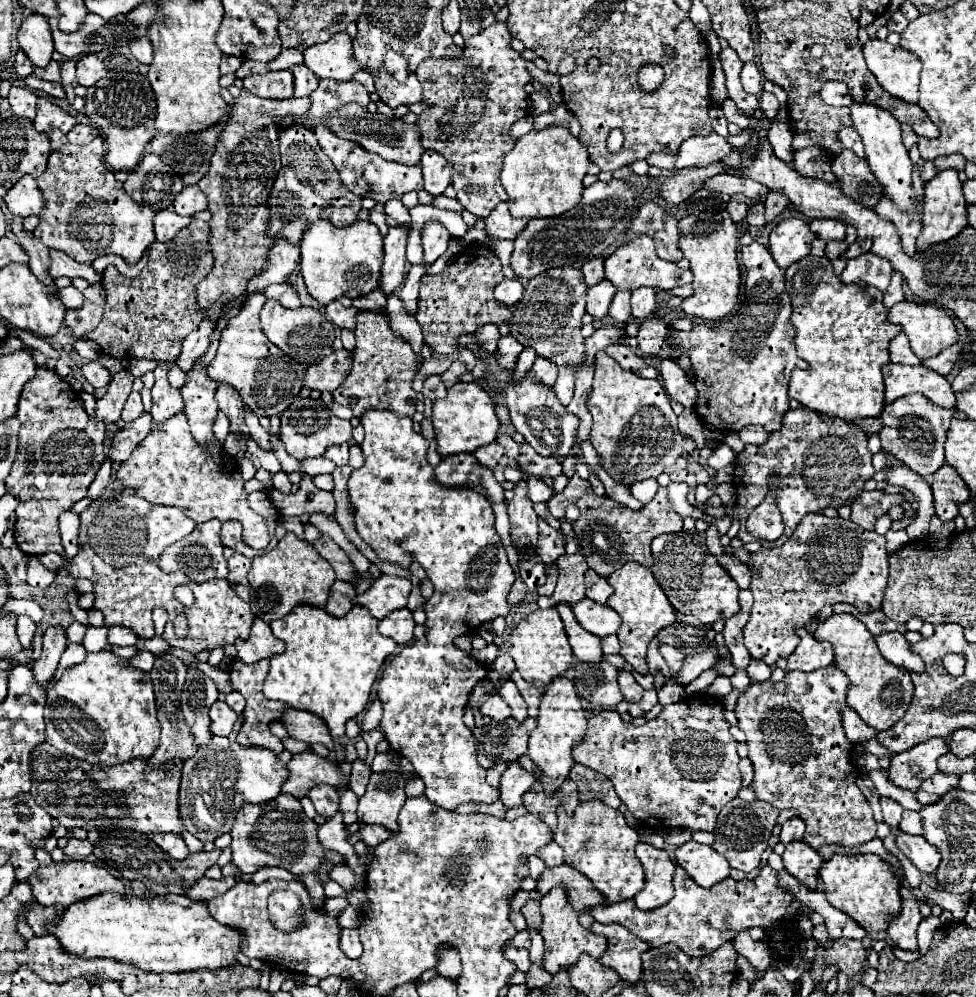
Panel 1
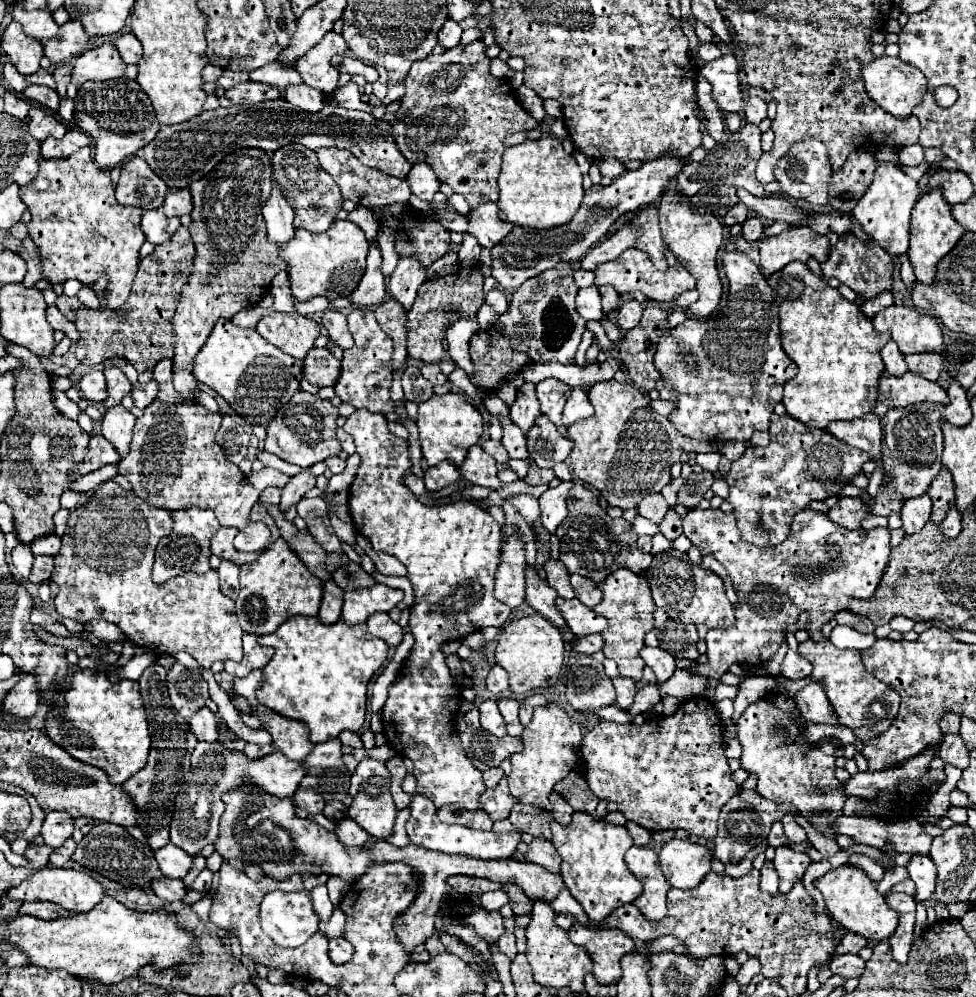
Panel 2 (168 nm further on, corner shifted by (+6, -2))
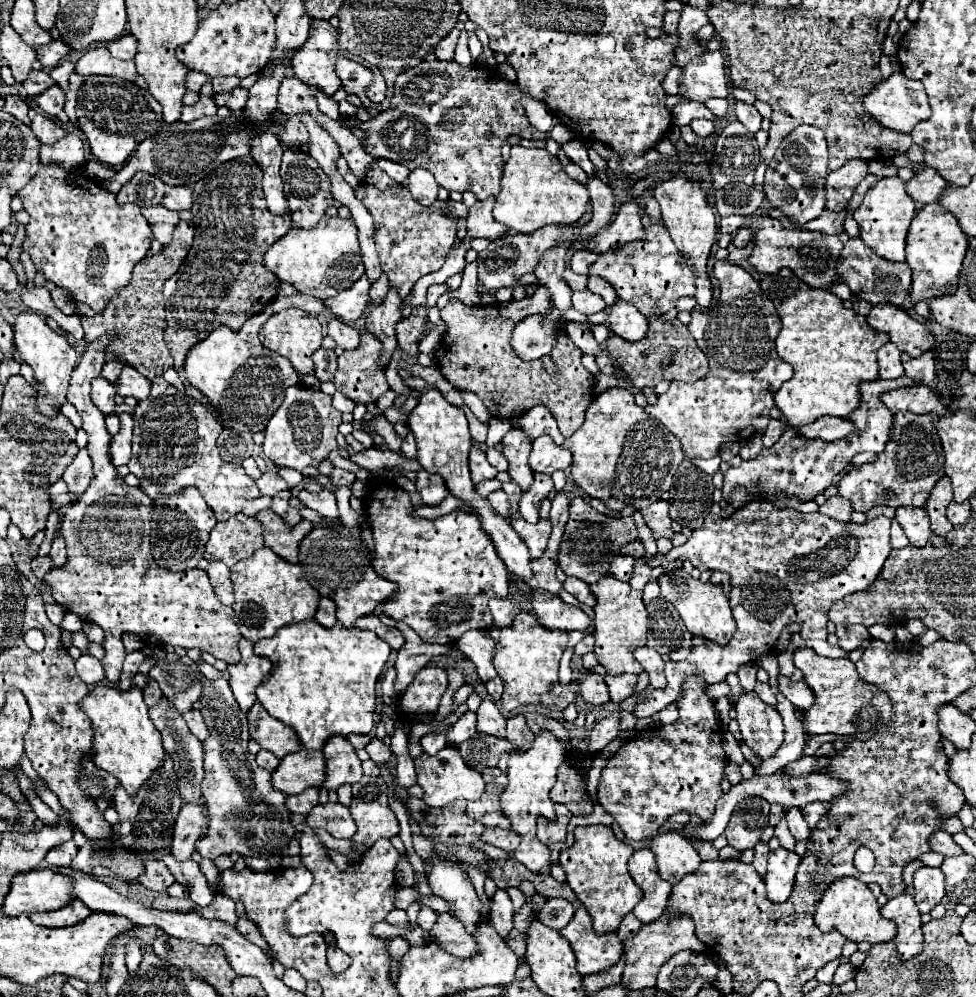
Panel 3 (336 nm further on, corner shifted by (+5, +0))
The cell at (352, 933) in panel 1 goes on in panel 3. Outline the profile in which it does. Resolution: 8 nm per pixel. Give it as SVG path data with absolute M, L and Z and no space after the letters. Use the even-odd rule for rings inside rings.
M328 947L328 965L334 973L342 973L350 967L350 957L338 947Z

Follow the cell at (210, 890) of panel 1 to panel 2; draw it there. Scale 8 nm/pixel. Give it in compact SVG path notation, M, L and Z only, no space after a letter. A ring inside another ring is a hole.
M161 877L161 879L153 881L151 889L157 893L157 897L161 897L167 903L181 901L187 895L187 889L185 889L183 881L173 881L173 879L167 879L167 877Z

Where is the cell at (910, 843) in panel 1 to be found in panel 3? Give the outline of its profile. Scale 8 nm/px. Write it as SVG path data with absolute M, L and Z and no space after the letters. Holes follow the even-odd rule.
M922 867L914 873L914 883L912 883L912 897L916 899L918 911L920 913L930 913L944 897L946 885L944 885L944 875L940 869L934 867Z

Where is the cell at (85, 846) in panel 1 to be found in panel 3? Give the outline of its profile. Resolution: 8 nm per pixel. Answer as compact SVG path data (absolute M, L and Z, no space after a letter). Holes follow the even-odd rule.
M70 839L70 841L60 843L58 847L50 849L48 855L46 855L46 863L48 863L50 867L70 867L76 851L78 851L78 847L76 847L76 843Z

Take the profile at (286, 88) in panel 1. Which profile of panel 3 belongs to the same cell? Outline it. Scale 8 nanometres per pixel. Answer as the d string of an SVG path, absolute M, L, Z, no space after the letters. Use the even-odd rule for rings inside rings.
M236 87L236 89L220 93L220 95L214 95L214 103L218 107L228 107L232 113L240 113L244 109L246 101L248 101L248 91L242 89L242 87Z

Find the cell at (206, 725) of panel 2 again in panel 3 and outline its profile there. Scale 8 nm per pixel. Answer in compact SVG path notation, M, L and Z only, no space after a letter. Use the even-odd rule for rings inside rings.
M190 709L190 711L186 711L186 713L184 713L184 719L186 719L186 723L188 723L188 727L190 727L192 735L196 735L200 741L204 741L204 739L206 739L206 735L210 735L210 731L208 731L208 727L206 727L206 723L204 723L204 719L202 719L200 711Z

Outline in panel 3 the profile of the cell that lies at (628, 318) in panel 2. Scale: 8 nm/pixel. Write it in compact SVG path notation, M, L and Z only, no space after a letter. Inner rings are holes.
M618 299L608 311L608 329L626 339L626 341L640 341L648 331L648 319L632 305Z

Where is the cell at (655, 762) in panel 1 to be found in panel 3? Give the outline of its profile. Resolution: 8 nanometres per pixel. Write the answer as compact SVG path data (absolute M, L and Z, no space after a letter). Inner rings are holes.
M690 677L682 683L680 697L676 699L678 705L678 721L664 727L650 727L630 739L620 751L606 763L600 785L598 785L598 801L600 805L614 815L616 823L624 831L626 839L650 839L658 833L660 825L678 811L688 811L698 815L702 821L708 821L714 815L714 805L722 795L722 773L726 765L726 755L722 749L722 727L716 717L714 699L706 695L708 683L698 677Z

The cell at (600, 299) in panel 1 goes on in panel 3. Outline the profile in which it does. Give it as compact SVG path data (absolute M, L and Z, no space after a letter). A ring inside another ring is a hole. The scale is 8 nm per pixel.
M578 291L578 293L572 293L572 307L584 315L590 315L590 313L600 313L600 311L606 311L606 303L602 303L602 297L592 293L592 291Z

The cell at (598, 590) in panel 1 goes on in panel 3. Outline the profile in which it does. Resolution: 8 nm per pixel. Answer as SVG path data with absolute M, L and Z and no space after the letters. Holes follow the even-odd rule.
M566 577L564 589L566 589L570 595L574 595L582 605L586 605L586 607L594 607L594 605L596 605L594 595L590 593L590 589L588 589L588 585L586 585L584 581L580 581L580 579L576 579L576 577Z

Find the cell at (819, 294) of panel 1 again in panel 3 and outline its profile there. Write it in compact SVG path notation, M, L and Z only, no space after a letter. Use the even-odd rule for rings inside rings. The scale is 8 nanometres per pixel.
M782 269L782 271L778 271L778 273L774 273L774 275L766 275L766 277L762 277L762 281L760 281L760 289L768 295L768 299L776 305L776 309L778 309L778 315L780 315L780 319L782 319L782 331L778 333L778 337L776 337L776 351L778 351L778 357L780 359L784 359L786 363L790 363L792 365L792 369L794 369L794 377L790 379L790 381L786 381L782 387L780 387L780 391L774 395L774 403L776 403L776 407L782 411L782 415L786 417L786 421L792 425L792 427L800 427L800 425L806 425L806 423L812 423L814 419L818 419L818 417L824 417L824 415L834 415L834 417L848 417L856 407L858 407L858 403L860 403L860 391L858 391L858 385L860 385L860 381L864 381L864 379L878 379L878 363L876 363L876 351L884 345L884 343L888 343L890 339L888 339L888 335L886 333L878 333L878 331L874 331L868 323L866 323L866 317L862 317L862 315L858 315L856 311L852 311L852 309L846 309L844 305L842 305L842 301L834 295L834 293L830 293L830 291L824 291L824 289L812 289L812 287L808 287L804 281L800 281L790 269Z

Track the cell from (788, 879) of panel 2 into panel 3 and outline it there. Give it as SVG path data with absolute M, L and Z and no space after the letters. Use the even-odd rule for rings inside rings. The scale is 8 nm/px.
M778 847L768 853L768 871L764 875L766 897L774 903L784 903L794 887L794 875L798 869L800 857L794 851Z

